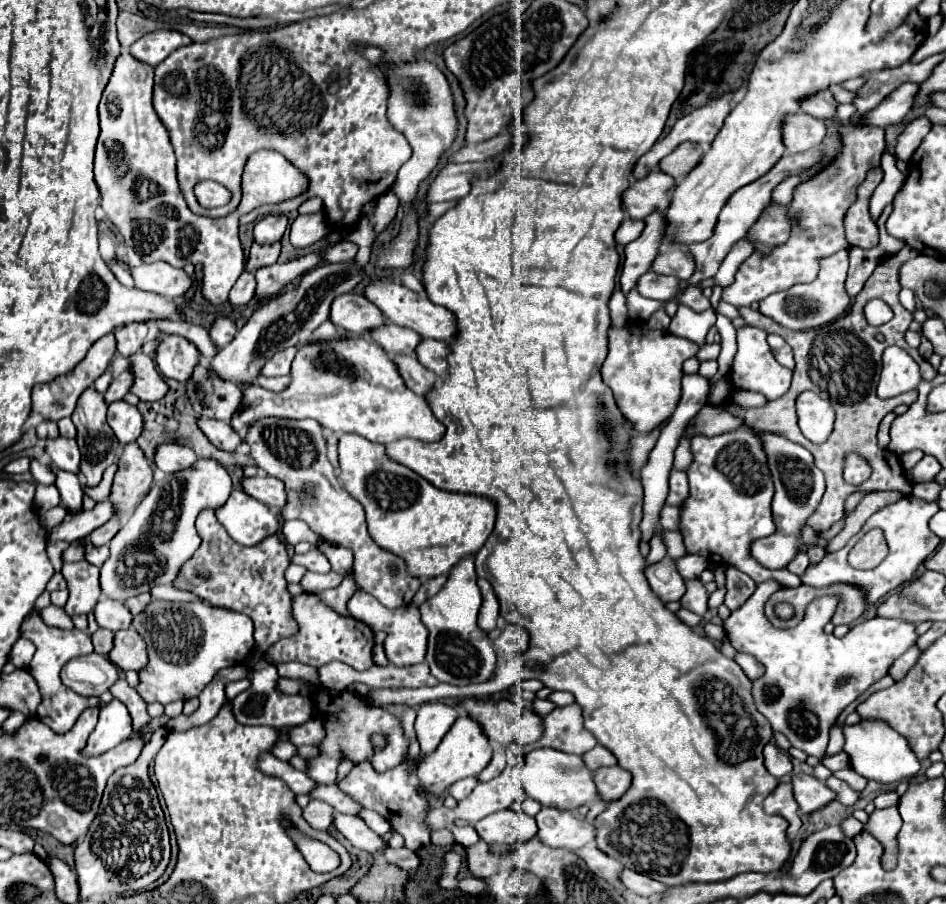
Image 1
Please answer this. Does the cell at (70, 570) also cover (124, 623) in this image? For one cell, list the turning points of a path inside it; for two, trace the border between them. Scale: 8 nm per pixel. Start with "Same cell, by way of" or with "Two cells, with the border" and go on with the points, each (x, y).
Two cells, with the border (93, 611), (94, 607), (96, 607), (98, 601), (101, 599), (101, 596), (104, 595)

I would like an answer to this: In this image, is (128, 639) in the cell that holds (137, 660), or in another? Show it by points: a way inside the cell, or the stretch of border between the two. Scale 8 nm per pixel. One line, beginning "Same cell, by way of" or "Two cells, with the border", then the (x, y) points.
Same cell, by way of (129, 651)

